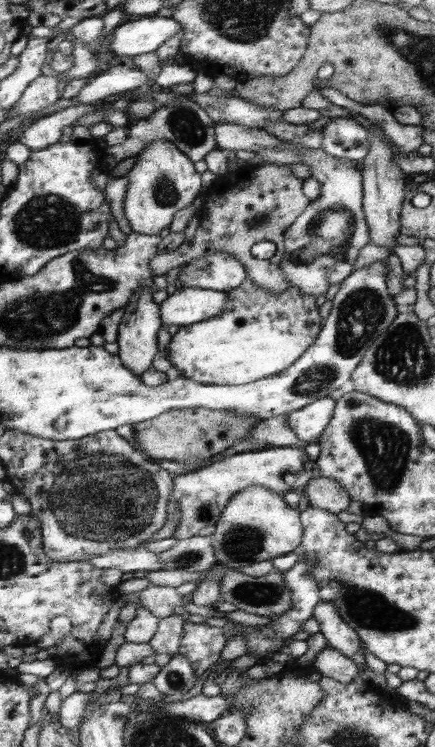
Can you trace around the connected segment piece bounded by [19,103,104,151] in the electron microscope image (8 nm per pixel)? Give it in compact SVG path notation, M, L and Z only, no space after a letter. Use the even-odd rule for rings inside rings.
M104 103L78 104L71 108L64 108L50 116L34 120L32 125L20 134L19 142L26 145L31 151L40 151L57 144L65 126L73 127L78 119L89 112L94 113L102 108Z

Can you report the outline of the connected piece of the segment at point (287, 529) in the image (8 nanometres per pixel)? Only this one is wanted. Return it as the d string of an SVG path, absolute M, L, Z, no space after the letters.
M259 484L247 486L239 494L233 496L232 501L229 502L223 514L219 517L215 533L211 534L211 542L218 563L223 563L226 568L239 570L243 565L263 562L263 560L271 561L276 557L298 551L301 542L303 542L304 533L302 519L299 516L298 508L288 505L284 501L282 493L272 492Z

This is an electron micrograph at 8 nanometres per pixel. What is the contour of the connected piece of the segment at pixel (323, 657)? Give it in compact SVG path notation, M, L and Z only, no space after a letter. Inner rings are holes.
M326 648L318 653L311 664L324 677L338 682L352 682L359 675L359 666L341 652Z

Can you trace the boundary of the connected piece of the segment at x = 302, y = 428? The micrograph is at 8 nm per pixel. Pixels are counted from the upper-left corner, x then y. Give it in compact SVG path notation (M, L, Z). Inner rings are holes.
M331 397L320 398L287 413L287 425L294 432L297 440L312 443L329 425L334 407L335 400Z

